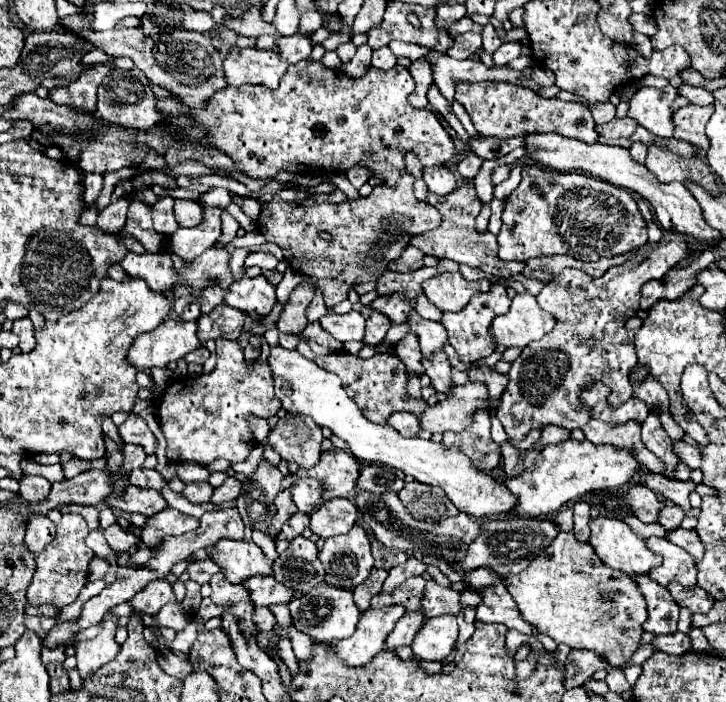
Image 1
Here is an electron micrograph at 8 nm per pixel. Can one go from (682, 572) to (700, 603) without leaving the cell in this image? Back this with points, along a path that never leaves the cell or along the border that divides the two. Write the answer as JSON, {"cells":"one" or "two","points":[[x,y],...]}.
{"cells":"two","points":[[667,588],[667,586],[671,585],[673,582],[678,582],[685,588],[692,588],[697,586]]}

